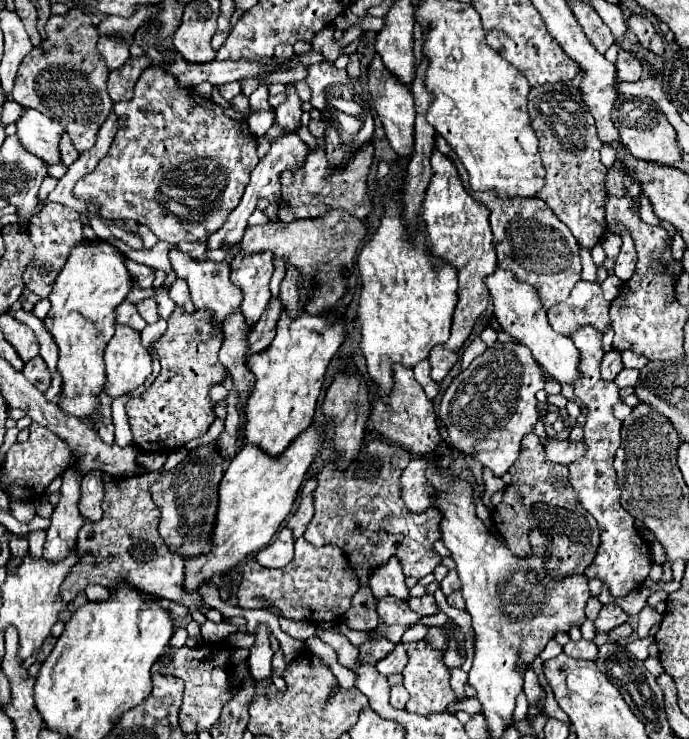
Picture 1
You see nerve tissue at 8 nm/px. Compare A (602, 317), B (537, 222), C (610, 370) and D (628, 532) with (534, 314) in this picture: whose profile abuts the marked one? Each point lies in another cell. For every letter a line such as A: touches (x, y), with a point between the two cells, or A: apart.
A: touches (552, 326)
B: touches (525, 282)
C: apart
D: touches (578, 359)

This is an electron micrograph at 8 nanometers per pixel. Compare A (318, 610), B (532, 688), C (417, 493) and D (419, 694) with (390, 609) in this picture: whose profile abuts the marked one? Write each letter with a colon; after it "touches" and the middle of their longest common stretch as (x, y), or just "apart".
A: apart
B: apart
C: apart
D: apart

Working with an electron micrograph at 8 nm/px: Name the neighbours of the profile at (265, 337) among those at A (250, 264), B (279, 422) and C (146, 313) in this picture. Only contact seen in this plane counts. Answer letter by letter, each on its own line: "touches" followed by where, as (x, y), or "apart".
A: touches (263, 311)
B: touches (272, 338)
C: apart

